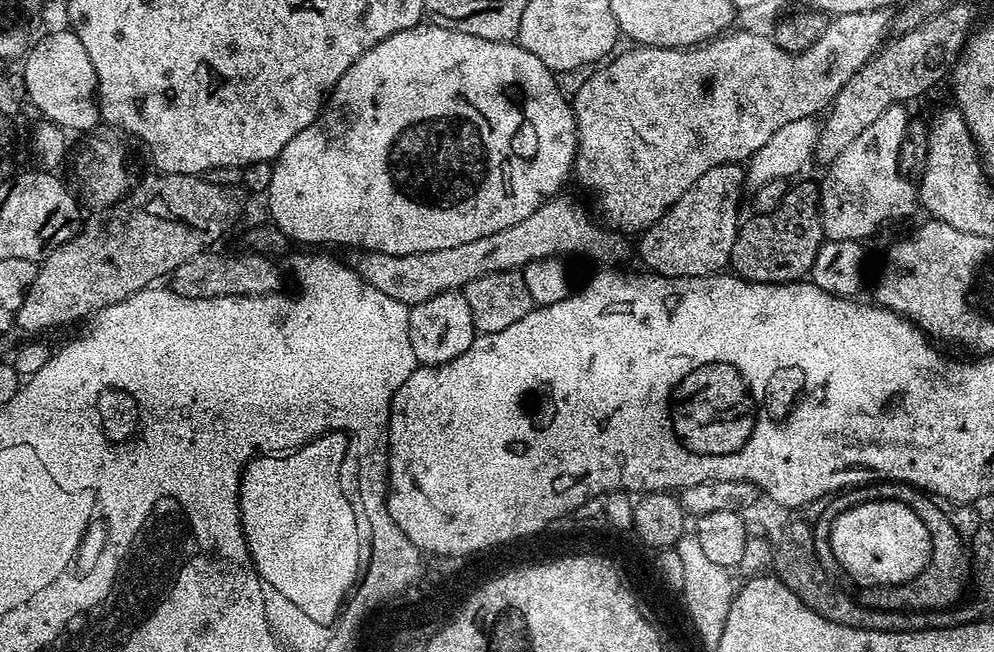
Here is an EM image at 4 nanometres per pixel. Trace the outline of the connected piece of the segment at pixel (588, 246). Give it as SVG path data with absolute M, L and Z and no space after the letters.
M564 195L545 200L534 214L530 214L530 218L514 226L506 226L506 230L498 230L498 234L486 234L482 238L474 238L474 242L462 242L462 246L446 246L446 250L426 250L418 254L357 251L354 261L356 273L370 282L374 290L382 290L382 294L411 306L443 292L461 291L474 282L474 278L482 278L486 274L523 270L530 262L542 258L589 256L592 260L610 259L616 252L617 237L599 223L596 225L578 201Z

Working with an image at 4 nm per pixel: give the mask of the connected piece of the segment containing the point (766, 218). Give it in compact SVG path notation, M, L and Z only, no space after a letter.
M793 183L782 202L778 202L778 210L749 217L741 223L736 235L731 271L755 284L795 284L803 281L813 271L815 259L826 241L819 187L815 183Z

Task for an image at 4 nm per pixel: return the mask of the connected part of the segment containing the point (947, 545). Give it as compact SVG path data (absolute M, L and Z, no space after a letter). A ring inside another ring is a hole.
M879 481L875 484L857 485L854 488L844 489L843 492L835 493L829 497L817 520L814 520L813 529L818 531L818 542L824 542L824 538L831 538L832 524L842 513L848 509L854 509L858 505L869 503L902 503L917 515L918 520L926 528L930 540L931 554L925 568L940 568L940 572L925 572L924 569L904 584L892 585L889 588L875 586L863 587L857 593L856 599L866 609L878 612L913 612L939 611L948 608L948 600L952 596L961 597L956 591L956 556L966 550L961 533L948 520L942 507L931 495L922 492L910 484L898 484L892 481ZM956 544L963 544L956 548Z

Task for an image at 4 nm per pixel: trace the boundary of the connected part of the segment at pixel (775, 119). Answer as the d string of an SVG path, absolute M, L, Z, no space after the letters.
M887 8L866 10L866 14L834 16L829 19L826 30L820 35L818 42L814 42L814 46L810 46L804 52L787 52L780 48L779 43L773 37L772 41L770 37L759 36L756 32L736 32L737 30L721 34L699 46L690 48L628 46L632 48L626 49L621 56L613 55L607 62L601 63L595 70L589 71L587 73L589 76L581 82L576 97L574 95L571 97L572 113L576 119L574 180L576 176L577 182L582 187L589 188L596 195L596 204L600 207L601 214L604 215L603 223L609 229L615 230L617 233L643 234L650 225L658 222L658 218L662 218L662 214L666 214L666 210L670 210L670 206L674 206L674 202L678 202L678 198L682 198L682 194L686 194L686 190L690 190L690 186L694 186L694 182L698 182L698 178L702 178L702 174L706 174L706 170L714 170L714 166L723 164L746 162L755 152L762 150L762 146L766 146L766 142L770 142L772 135L777 130L782 130L782 126L786 123L797 122L799 119L808 117L819 117L831 105L838 90L842 90L842 86L846 86L846 82L850 82L850 78L854 78L854 74L858 74L858 70L862 70L862 66L866 66L866 62L884 47L890 36L888 27L891 29L893 24L893 13Z

